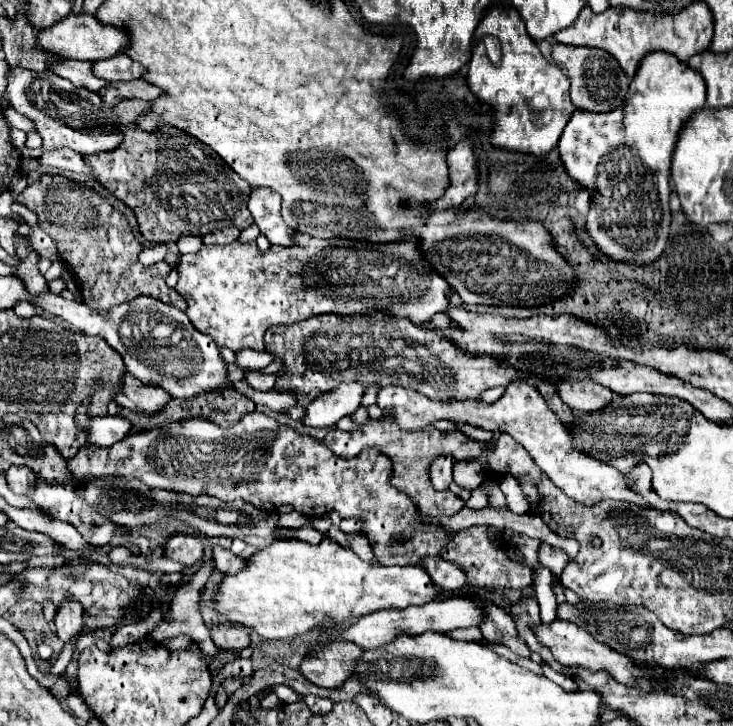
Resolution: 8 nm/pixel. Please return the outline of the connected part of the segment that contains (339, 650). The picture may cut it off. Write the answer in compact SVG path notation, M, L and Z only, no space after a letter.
M338 641L316 645L312 653L300 663L300 671L314 685L336 689L354 675L354 667L360 657L362 649L354 647L354 643Z

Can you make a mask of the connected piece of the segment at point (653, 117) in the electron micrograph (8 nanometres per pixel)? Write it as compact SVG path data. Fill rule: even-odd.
M666 51L648 53L632 77L628 87L626 103L620 109L606 113L576 109L568 121L560 143L560 159L566 165L568 175L580 185L592 191L592 205L588 211L586 229L596 241L602 253L616 261L630 261L636 265L652 263L658 259L658 253L664 251L670 237L670 159L678 131L686 119L706 105L706 83L698 71L690 69L688 63L682 63L678 57Z

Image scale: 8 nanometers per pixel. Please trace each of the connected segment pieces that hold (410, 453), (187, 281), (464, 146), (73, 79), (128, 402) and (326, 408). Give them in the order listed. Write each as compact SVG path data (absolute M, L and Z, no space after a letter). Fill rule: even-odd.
M386 419L380 423L378 421L370 421L368 425L364 425L362 429L356 429L356 431L340 431L340 429L334 429L334 431L328 431L326 437L324 437L324 445L328 449L332 449L336 455L340 457L354 457L358 453L362 453L364 449L370 449L370 447L376 447L380 453L384 453L390 461L392 461L392 475L390 475L390 483L406 493L414 505L418 507L418 513L420 515L430 515L430 517L448 517L448 515L454 515L458 513L466 503L456 497L450 489L446 491L436 491L430 483L430 477L426 475L426 467L430 467L432 459L436 455L442 455L442 453L448 453L452 457L464 457L464 459L478 459L478 455L482 453L484 445L466 437L462 431L454 431L454 433L440 433L434 425L422 429L422 431L402 431L396 423L392 423L392 419Z
M296 233L294 237L294 247L272 247L268 253L260 253L256 243L234 243L234 245L204 245L198 253L194 255L182 255L182 263L178 267L178 275L180 275L180 281L178 281L178 287L176 291L180 295L184 295L184 299L188 301L188 319L190 323L204 335L210 335L220 347L226 347L230 351L242 351L242 349L254 349L254 351L264 351L264 333L276 325L276 323L292 323L292 321L302 321L306 317L312 317L312 315L322 315L322 313L338 313L338 315L356 315L356 313L366 313L366 315L372 315L376 311L386 311L390 315L396 315L396 317L406 317L410 319L414 325L418 323L426 323L426 319L430 319L430 315L438 313L438 311L444 311L450 303L448 303L448 297L450 297L450 285L434 271L430 271L430 265L426 263L426 259L422 259L422 253L418 251L418 241L416 237L404 237L400 243L368 243L368 241L350 241L350 239L316 239L316 237L310 237L310 235L304 235L304 233Z
M462 139L454 145L454 149L450 149L448 169L450 169L450 187L440 201L432 203L432 209L446 209L450 205L460 205L464 199L476 195L478 163L470 139Z
M68 59L68 61L56 61L56 63L52 63L50 69L56 75L68 79L78 89L100 93L104 87L108 87L108 83L104 79L100 79L100 77L96 77L92 73L94 63L86 63L86 61L78 61L78 59Z
M130 373L124 375L122 389L114 397L114 401L118 405L128 407L134 413L146 413L146 415L160 413L168 405L170 399L172 397L164 389L152 387L152 385L144 385L142 381L134 379Z
M342 383L336 391L320 395L304 409L302 423L316 429L330 429L338 419L352 415L360 407L364 387L360 383Z

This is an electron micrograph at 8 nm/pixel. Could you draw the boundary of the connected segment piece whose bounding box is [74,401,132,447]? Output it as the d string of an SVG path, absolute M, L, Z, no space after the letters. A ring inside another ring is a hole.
M84 401L76 411L76 425L86 433L90 445L110 447L126 437L131 430L131 423L122 417L92 417L86 413L88 401Z

